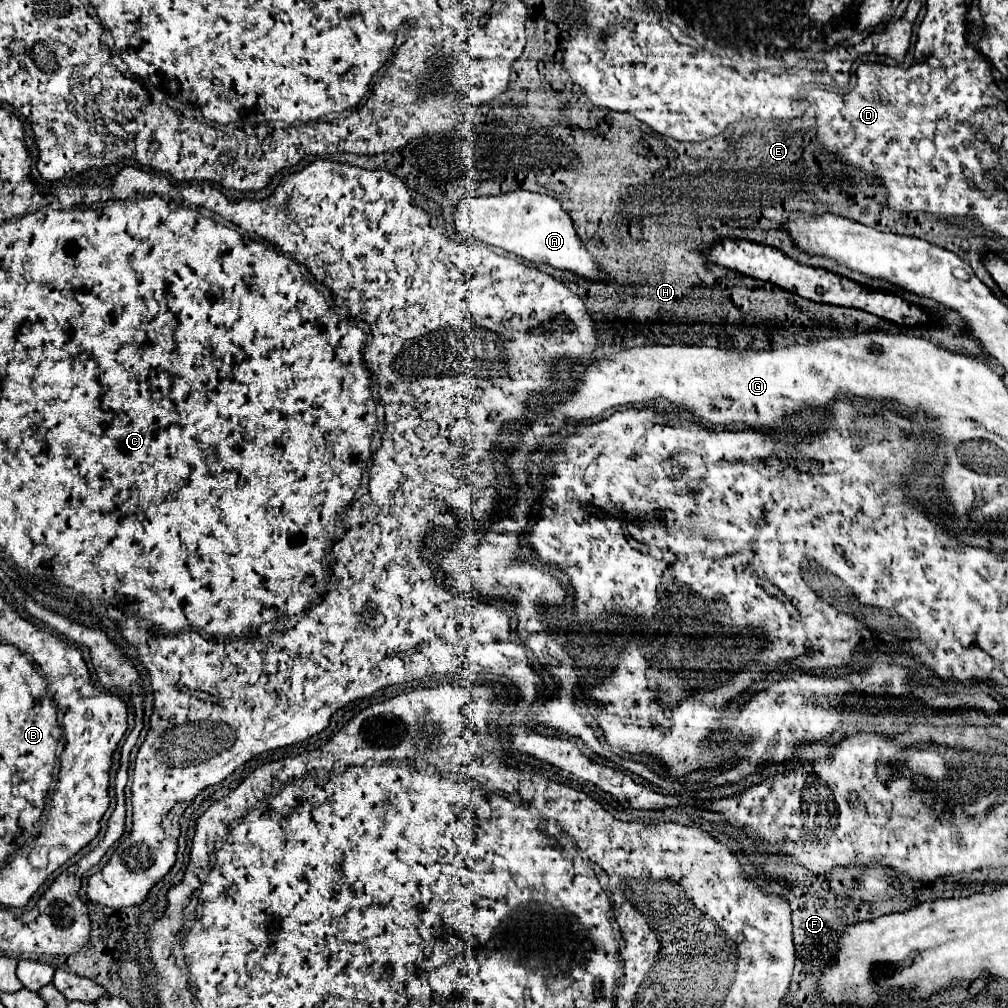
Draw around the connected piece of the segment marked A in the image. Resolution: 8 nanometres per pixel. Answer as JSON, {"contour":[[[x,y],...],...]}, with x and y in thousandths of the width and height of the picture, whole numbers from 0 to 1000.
{"contour":[[[511,188],[503,192],[493,192],[493,194],[481,194],[481,196],[463,194],[451,204],[449,224],[453,232],[459,236],[469,236],[469,238],[499,246],[525,260],[531,260],[531,262],[539,260],[555,268],[566,268],[580,276],[586,276],[586,274],[600,276],[592,260],[574,240],[574,234],[570,230],[570,224],[564,212],[547,194],[521,190],[521,188]]]}

